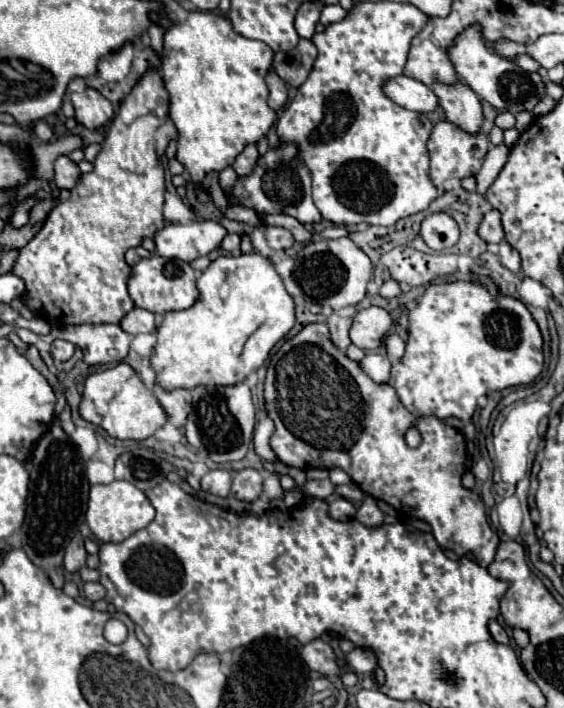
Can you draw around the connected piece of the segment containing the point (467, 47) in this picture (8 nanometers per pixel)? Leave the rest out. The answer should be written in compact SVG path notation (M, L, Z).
M473 23L469 27L465 27L453 41L453 45L447 49L449 59L459 75L459 79L463 79L471 89L475 89L475 93L479 97L483 97L485 101L489 101L495 109L503 111L511 111L511 113L519 113L523 109L531 111L539 97L543 97L543 79L537 73L527 73L523 71L519 65L513 65L513 61L507 59L497 59L491 49L485 45L483 35L481 35L481 25Z

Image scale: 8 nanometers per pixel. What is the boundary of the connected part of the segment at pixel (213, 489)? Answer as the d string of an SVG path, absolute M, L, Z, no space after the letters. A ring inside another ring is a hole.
M211 469L201 477L201 489L219 497L227 497L231 489L231 475L225 469Z

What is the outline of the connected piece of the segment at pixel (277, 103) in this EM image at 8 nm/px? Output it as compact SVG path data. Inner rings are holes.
M273 71L267 73L265 81L267 81L267 87L269 87L269 107L275 109L275 111L281 111L283 105L287 103L287 87L285 87L285 83Z

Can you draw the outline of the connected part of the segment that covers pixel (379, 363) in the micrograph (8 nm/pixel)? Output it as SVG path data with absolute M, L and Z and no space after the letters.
M367 353L359 365L375 383L387 383L389 381L391 361L383 353Z

